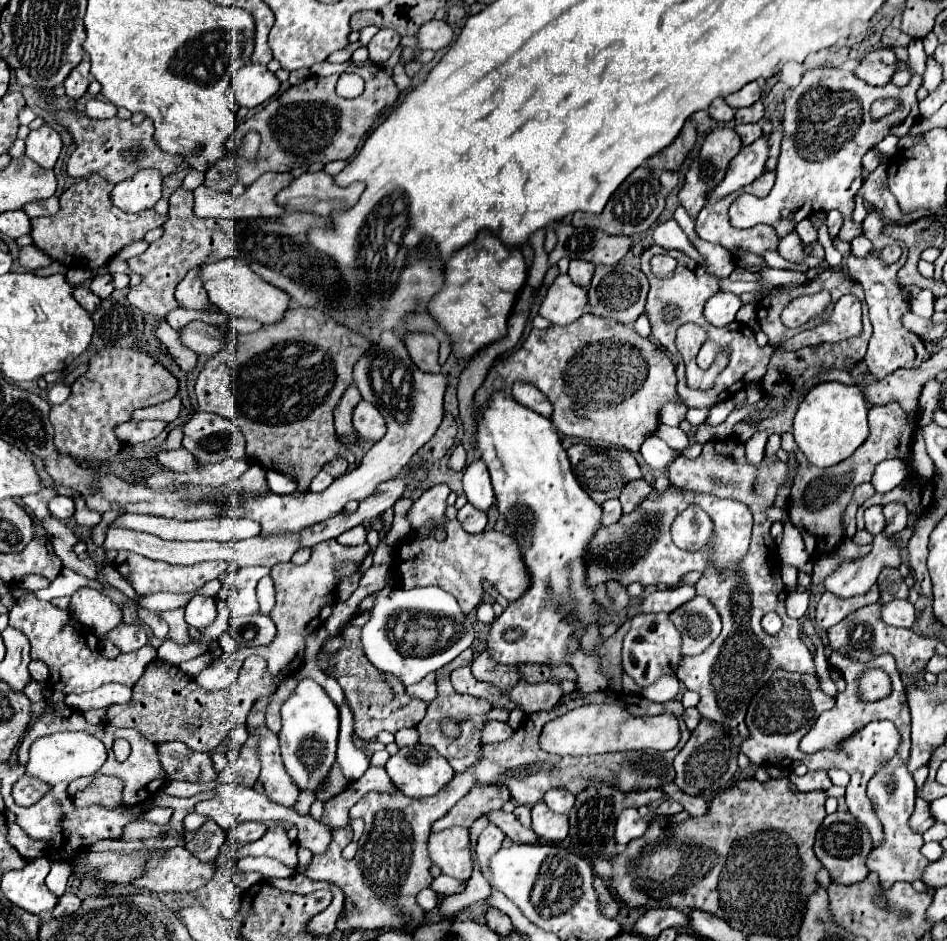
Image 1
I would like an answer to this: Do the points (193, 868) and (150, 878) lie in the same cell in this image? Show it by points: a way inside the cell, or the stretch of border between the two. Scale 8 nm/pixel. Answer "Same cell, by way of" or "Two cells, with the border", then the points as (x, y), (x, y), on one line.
Same cell, by way of (183, 874), (165, 869)

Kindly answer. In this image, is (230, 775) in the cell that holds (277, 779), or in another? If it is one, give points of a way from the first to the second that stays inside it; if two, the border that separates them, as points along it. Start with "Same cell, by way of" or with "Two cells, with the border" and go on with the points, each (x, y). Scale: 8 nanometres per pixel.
Two cells, with the border (249, 734), (256, 734), (256, 736), (260, 736), (259, 748), (257, 749), (257, 753), (259, 756), (259, 761), (261, 761), (261, 772), (254, 788)

